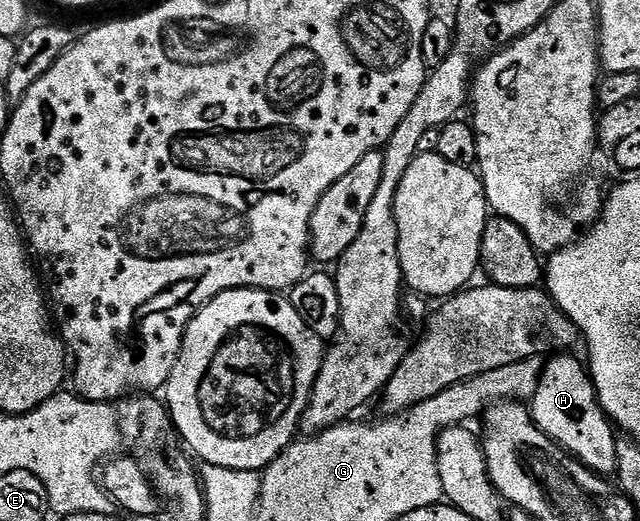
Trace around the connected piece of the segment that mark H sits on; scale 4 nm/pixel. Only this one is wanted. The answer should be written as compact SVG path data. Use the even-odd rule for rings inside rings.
M557 355L544 362L539 387L531 402L533 421L557 445L586 465L593 473L613 475L617 472L617 439L615 426L597 398L589 370L573 355Z

